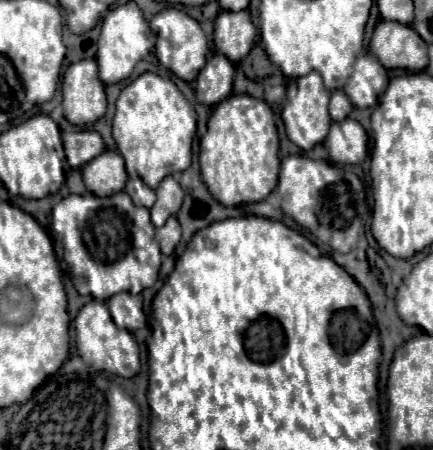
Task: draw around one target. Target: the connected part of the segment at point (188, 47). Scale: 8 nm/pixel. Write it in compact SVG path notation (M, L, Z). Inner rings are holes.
M166 8L150 20L150 28L156 34L156 56L160 64L172 70L178 78L192 82L196 78L196 72L200 72L200 68L204 66L208 52L208 40L200 24L178 8Z

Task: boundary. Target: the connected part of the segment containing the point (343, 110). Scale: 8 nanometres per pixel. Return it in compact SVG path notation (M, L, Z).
M334 90L332 96L330 96L330 116L332 116L332 120L336 120L336 122L344 120L350 114L350 110L352 110L352 104L346 98L346 94L342 90Z

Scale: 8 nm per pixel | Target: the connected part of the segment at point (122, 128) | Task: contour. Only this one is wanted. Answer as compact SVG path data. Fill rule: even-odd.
M146 72L120 92L112 120L112 134L126 160L126 170L130 172L132 166L150 188L156 188L164 176L184 172L190 166L196 112L170 78Z

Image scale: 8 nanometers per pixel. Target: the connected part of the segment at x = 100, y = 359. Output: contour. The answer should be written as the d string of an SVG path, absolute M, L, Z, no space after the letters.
M92 300L86 306L82 306L74 320L74 328L76 328L76 350L88 366L92 366L94 370L122 376L122 378L132 378L138 374L140 370L138 344L128 330L120 330L112 322L110 312L104 302Z

